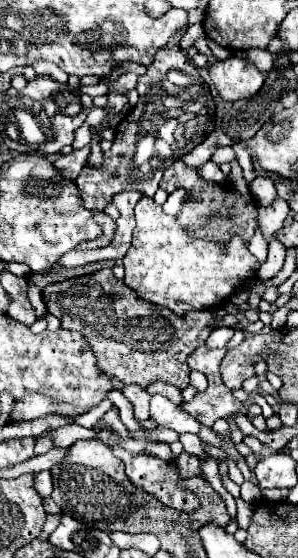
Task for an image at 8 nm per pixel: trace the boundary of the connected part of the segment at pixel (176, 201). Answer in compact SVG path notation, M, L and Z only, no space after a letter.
M181 188L174 191L163 204L163 211L169 215L177 215L184 206L184 198L186 198L186 190Z

